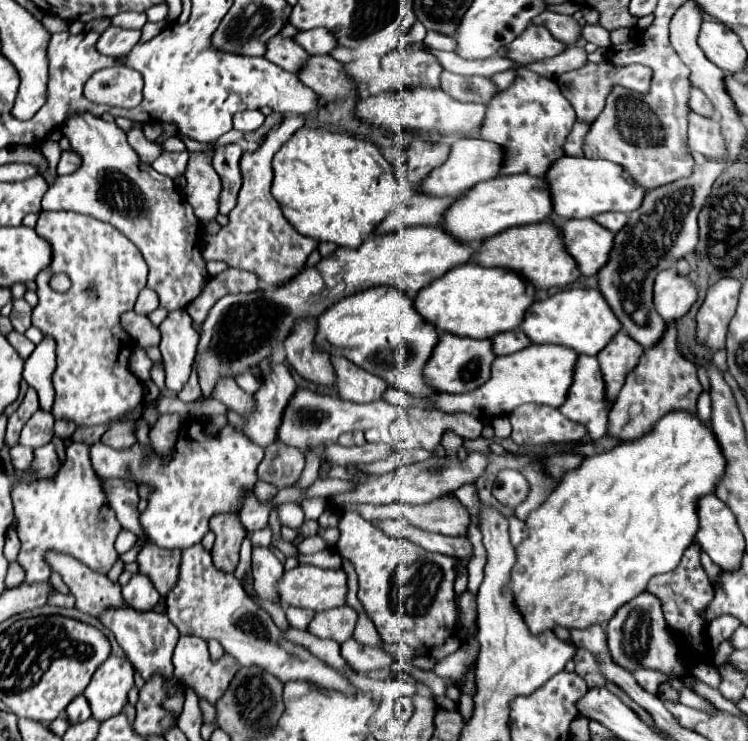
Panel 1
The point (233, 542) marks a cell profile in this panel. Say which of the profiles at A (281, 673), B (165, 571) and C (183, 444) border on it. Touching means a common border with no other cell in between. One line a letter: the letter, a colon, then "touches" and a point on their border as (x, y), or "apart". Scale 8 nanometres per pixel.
A: touches (216, 567)
B: apart
C: touches (218, 513)

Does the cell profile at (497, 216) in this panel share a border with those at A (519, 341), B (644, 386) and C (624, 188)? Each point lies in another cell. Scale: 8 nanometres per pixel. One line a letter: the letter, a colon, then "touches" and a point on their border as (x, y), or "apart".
A: apart
B: apart
C: touches (551, 194)

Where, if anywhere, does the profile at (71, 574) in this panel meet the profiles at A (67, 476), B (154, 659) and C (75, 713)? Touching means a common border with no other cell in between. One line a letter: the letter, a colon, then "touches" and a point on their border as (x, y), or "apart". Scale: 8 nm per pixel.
A: touches (74, 558)
B: touches (110, 607)
C: apart

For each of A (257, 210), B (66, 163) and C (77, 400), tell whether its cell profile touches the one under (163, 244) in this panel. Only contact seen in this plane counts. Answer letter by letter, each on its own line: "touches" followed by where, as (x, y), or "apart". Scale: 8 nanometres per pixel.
A: touches (201, 252)
B: touches (79, 165)
C: touches (114, 228)

